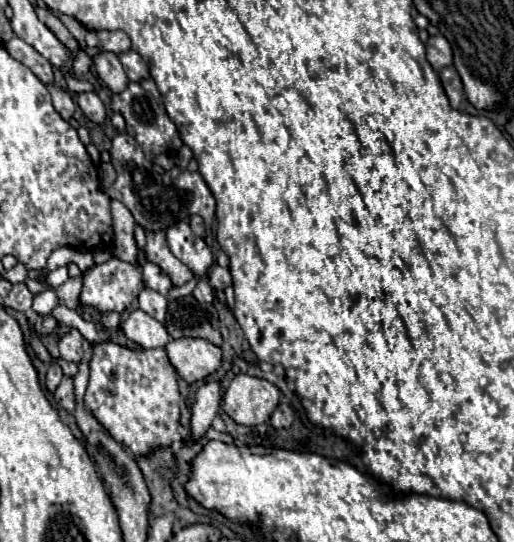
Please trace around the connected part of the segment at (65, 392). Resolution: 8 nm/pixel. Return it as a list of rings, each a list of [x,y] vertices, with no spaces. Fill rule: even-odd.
[[[63,377],[61,385],[55,391],[55,401],[67,409],[73,411],[75,409],[75,387],[73,387],[73,377]]]

